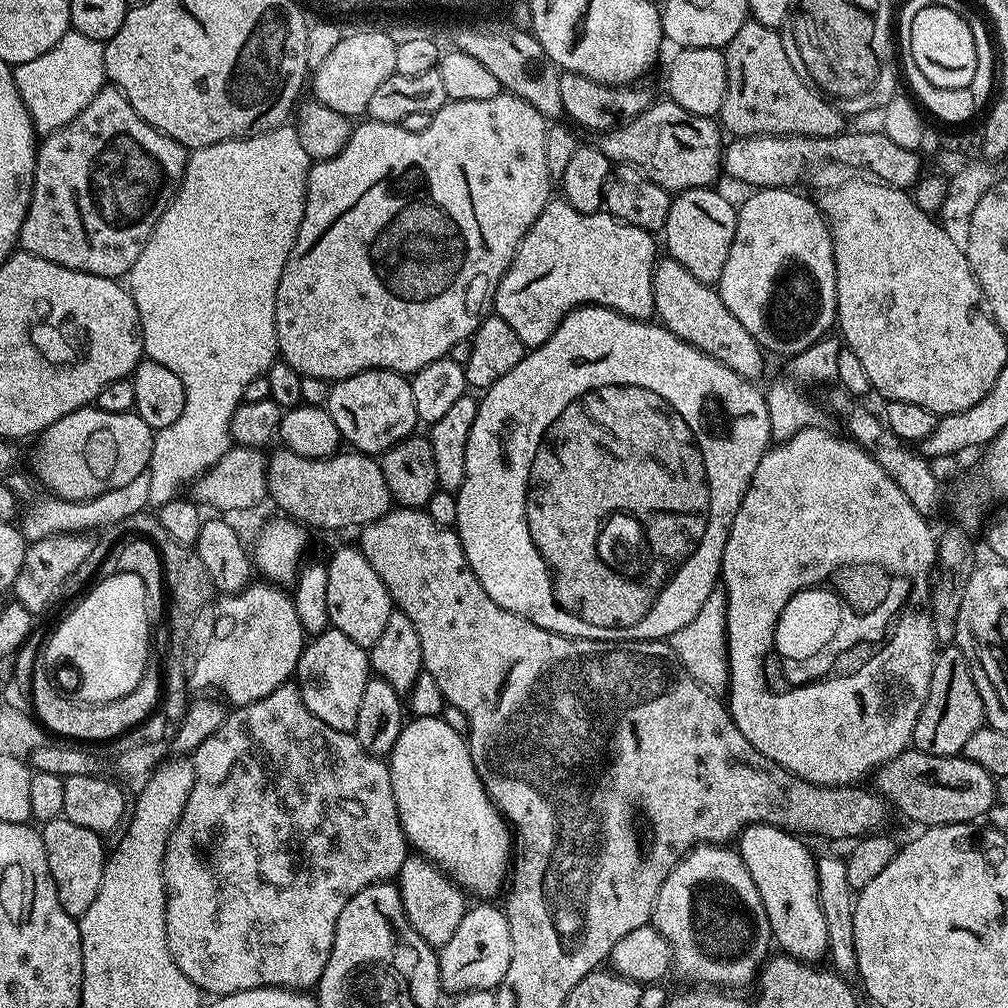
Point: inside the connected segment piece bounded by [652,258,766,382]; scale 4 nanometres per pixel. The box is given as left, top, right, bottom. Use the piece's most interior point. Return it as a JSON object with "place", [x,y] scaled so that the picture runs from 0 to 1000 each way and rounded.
{"place":[688,309]}

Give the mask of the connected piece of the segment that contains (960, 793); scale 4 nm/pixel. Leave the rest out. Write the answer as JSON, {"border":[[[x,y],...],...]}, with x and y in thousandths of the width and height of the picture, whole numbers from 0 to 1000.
{"border":[[[908,740],[891,748],[883,756],[879,756],[867,767],[868,785],[872,786],[886,803],[889,802],[901,813],[906,813],[912,819],[928,819],[930,817],[962,817],[979,811],[980,805],[989,798],[988,776],[985,770],[970,756],[962,756],[957,750],[932,750],[913,746]]]}

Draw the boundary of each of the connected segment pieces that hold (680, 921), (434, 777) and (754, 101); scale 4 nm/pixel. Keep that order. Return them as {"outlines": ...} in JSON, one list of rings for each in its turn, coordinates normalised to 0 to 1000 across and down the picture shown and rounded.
{"outlines":[[[[695,837],[681,846],[661,875],[657,875],[651,897],[647,900],[645,916],[658,927],[665,938],[670,967],[680,968],[683,974],[693,974],[698,978],[745,977],[758,953],[763,951],[762,939],[768,937],[766,920],[756,899],[752,879],[748,879],[744,863],[740,863],[733,844],[726,839]]],[[[437,710],[406,713],[395,728],[395,736],[391,736],[385,763],[391,780],[395,812],[406,838],[416,848],[436,859],[438,865],[443,865],[461,886],[468,888],[469,885],[472,891],[495,890],[506,869],[510,830],[504,814],[488,799],[488,793],[482,788],[474,772],[474,764],[470,764],[463,733],[448,724]]],[[[743,18],[724,38],[722,47],[717,49],[720,62],[720,97],[716,97],[716,105],[712,112],[713,122],[719,132],[727,131],[730,137],[739,135],[832,135],[838,130],[838,116],[820,99],[792,77],[792,69],[784,65],[784,58],[780,58],[778,43],[774,32],[764,26],[756,26],[751,20]]]]}

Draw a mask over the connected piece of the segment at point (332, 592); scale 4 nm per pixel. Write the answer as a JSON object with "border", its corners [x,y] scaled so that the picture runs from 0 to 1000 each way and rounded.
{"border":[[[353,542],[335,545],[329,556],[324,557],[324,562],[323,605],[326,620],[339,625],[339,629],[343,629],[343,633],[348,633],[350,637],[355,637],[355,641],[368,645],[391,605],[379,573],[371,569],[367,558],[363,558],[360,548]]]}

